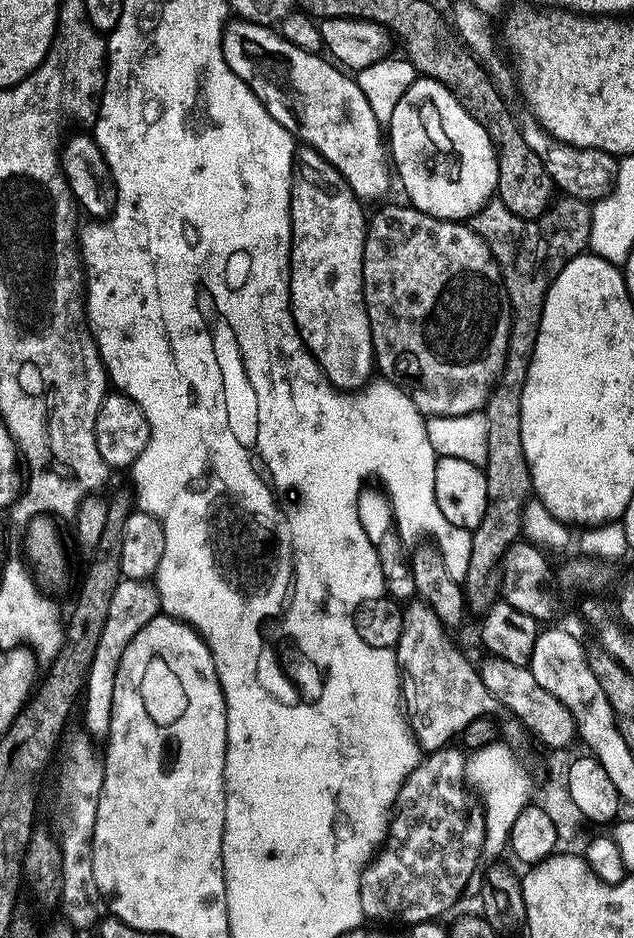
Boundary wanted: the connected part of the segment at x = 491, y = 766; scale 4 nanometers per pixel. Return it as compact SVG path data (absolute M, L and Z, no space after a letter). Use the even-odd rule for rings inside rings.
M495 742L482 746L467 757L464 779L467 787L475 793L478 800L480 795L479 803L484 813L487 851L500 852L503 848L505 851L508 844L508 831L514 826L514 818L518 818L518 814L522 814L522 810L530 802L531 796L528 795L532 792L532 782L527 772L506 745Z

